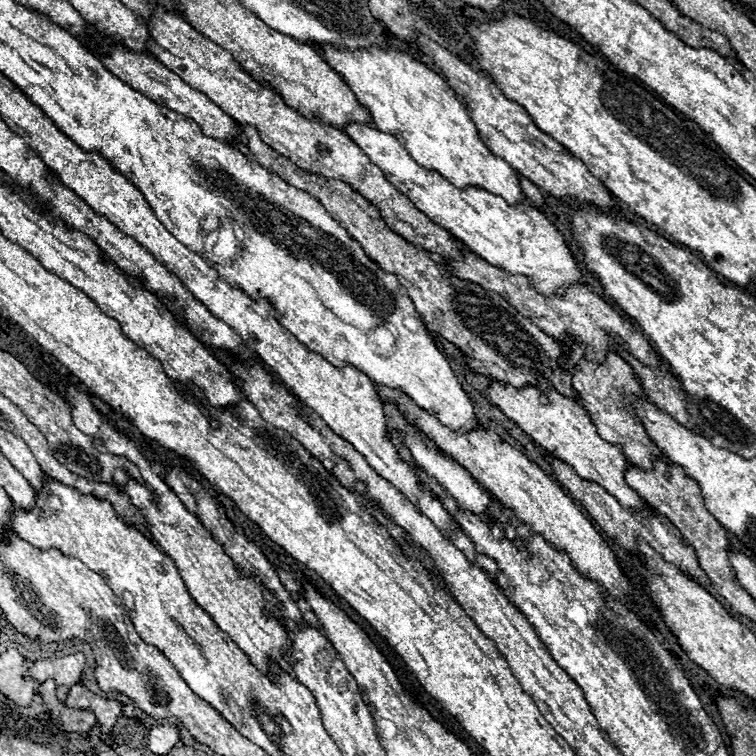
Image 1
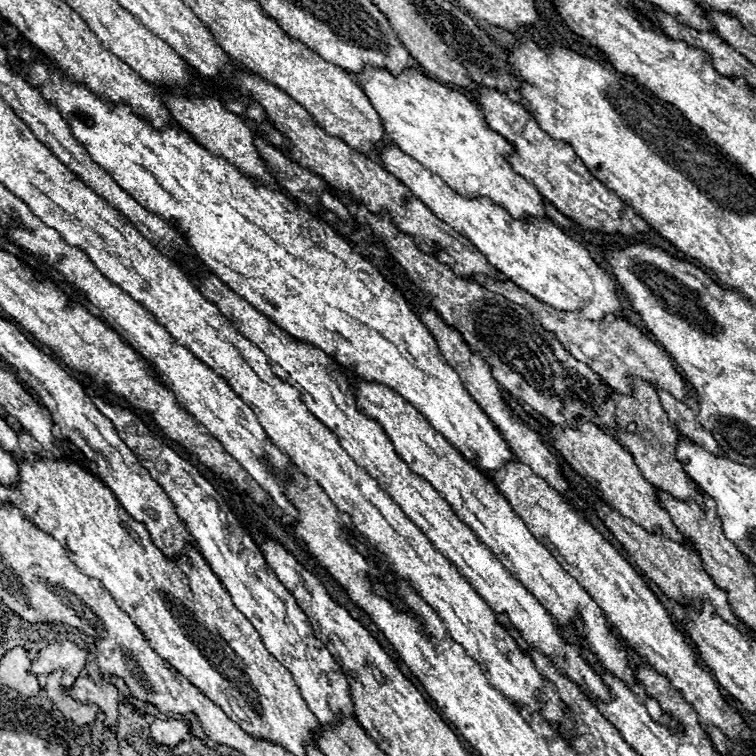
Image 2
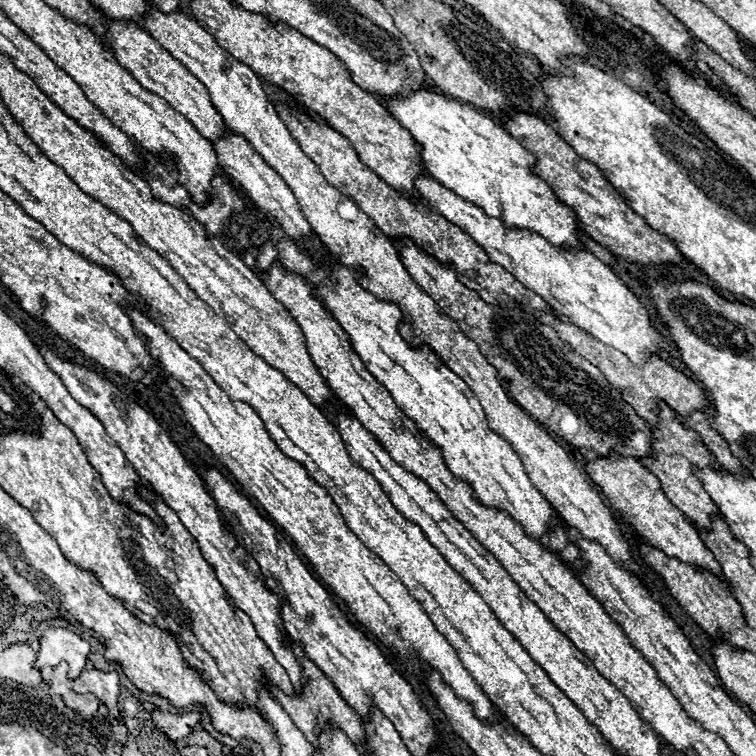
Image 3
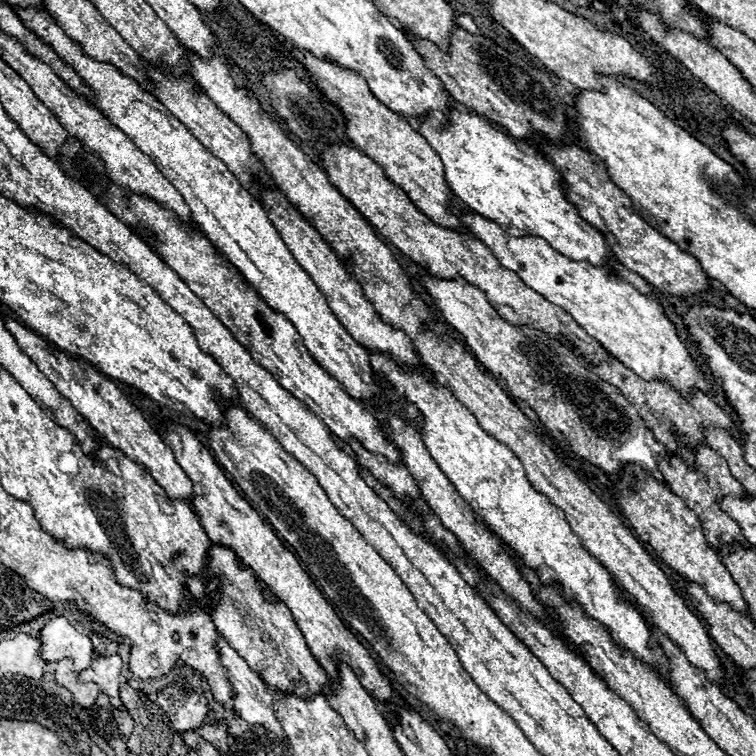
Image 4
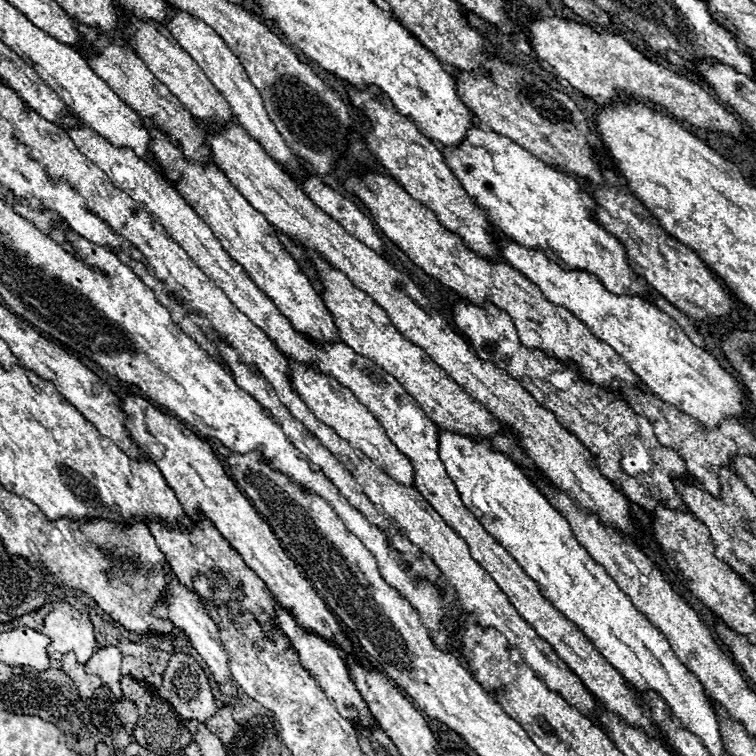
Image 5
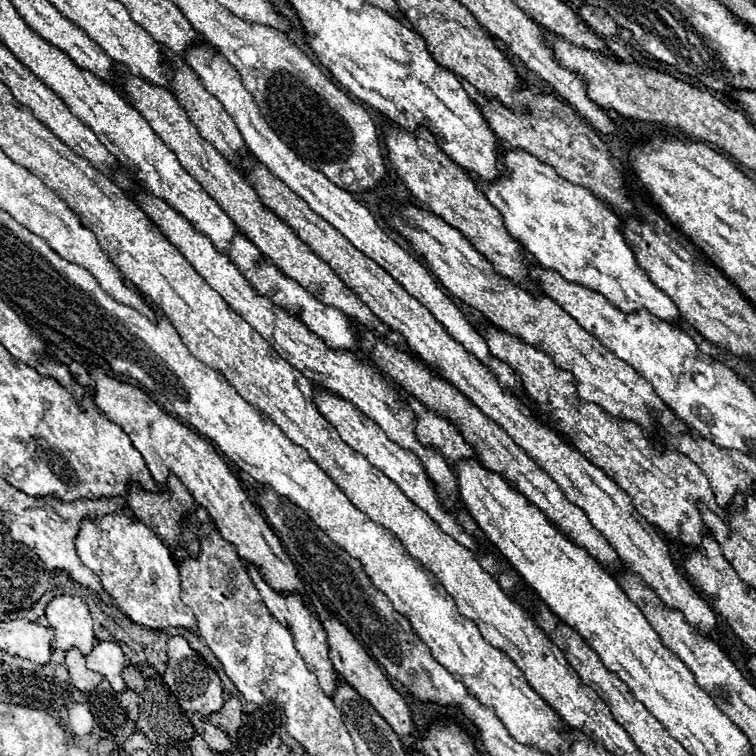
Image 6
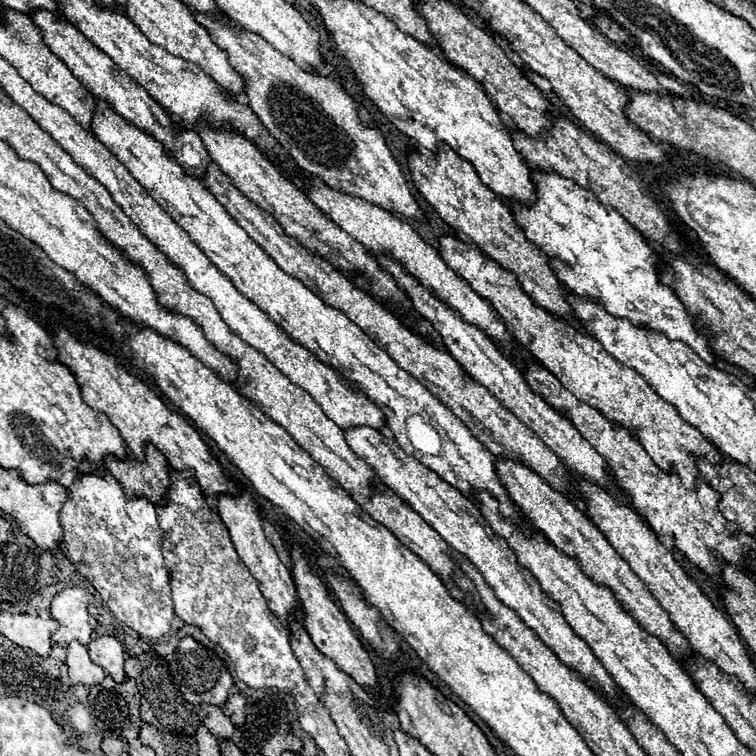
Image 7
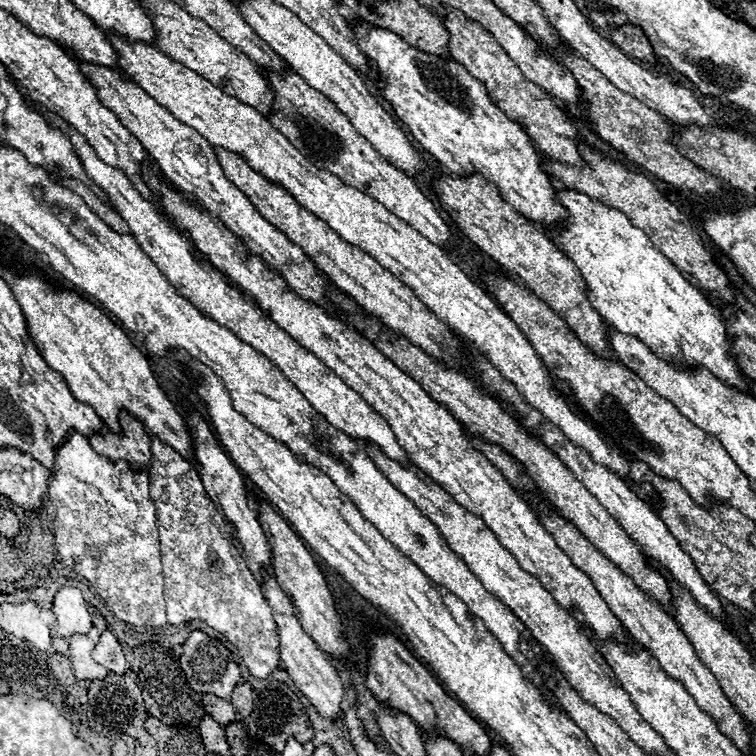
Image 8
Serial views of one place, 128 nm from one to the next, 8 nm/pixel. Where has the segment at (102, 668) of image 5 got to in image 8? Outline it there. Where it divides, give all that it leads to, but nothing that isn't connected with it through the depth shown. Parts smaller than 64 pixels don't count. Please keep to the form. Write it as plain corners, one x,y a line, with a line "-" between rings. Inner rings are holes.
110,630
102,632
98,644
92,650
92,658
98,664
104,664
104,668
108,668
110,672
116,672
116,674
128,672
128,662
124,658
124,650

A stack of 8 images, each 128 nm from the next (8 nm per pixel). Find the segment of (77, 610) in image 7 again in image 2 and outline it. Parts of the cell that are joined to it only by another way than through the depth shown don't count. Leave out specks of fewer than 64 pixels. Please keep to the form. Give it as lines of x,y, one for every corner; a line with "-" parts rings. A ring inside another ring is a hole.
64,640
62,644
52,644
34,658
30,672
40,676
40,674
50,674
54,670
62,670
62,688
72,688
76,676
84,672
88,652
78,648
74,642

